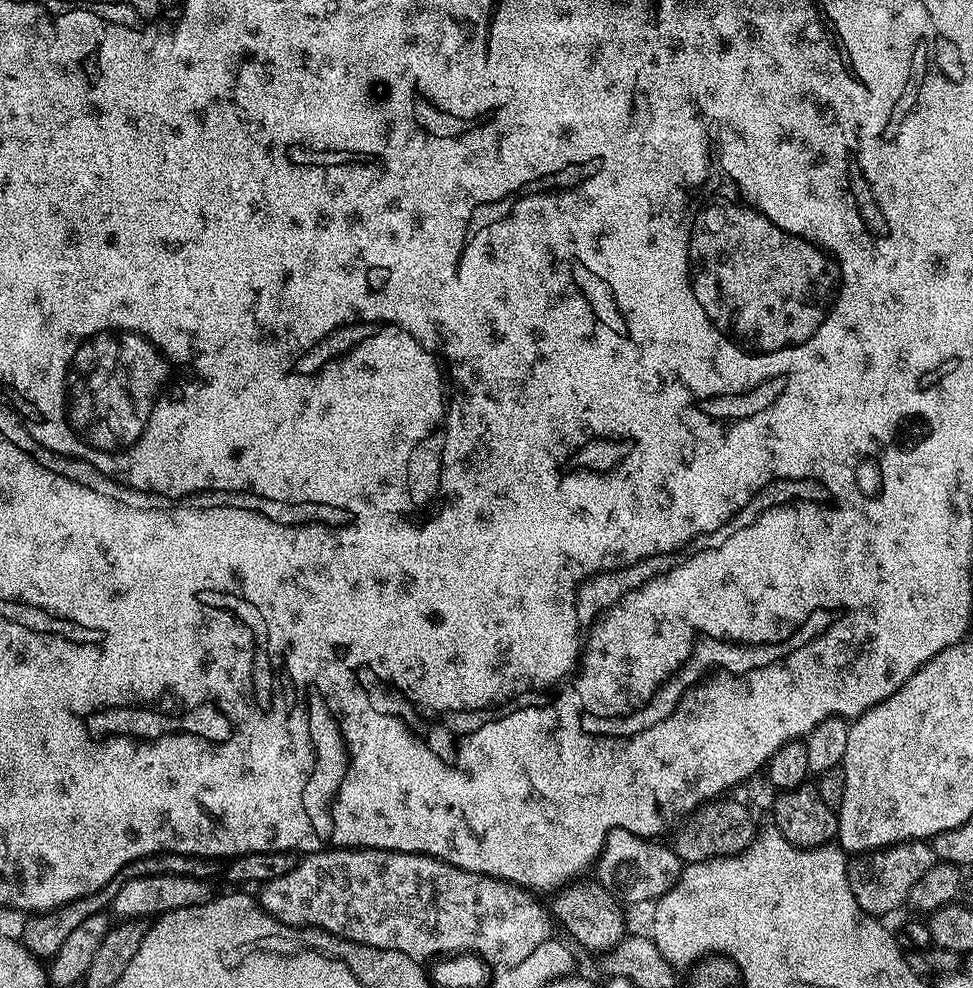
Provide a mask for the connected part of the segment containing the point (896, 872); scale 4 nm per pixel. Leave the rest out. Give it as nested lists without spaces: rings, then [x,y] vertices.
[[[907,840],[888,848],[878,848],[874,852],[859,853],[849,863],[848,885],[850,890],[854,890],[858,906],[879,918],[887,911],[904,908],[908,904],[908,895],[914,882],[918,882],[918,878],[922,878],[922,874],[926,874],[926,870],[930,870],[934,863],[937,863],[937,858],[925,841]]]

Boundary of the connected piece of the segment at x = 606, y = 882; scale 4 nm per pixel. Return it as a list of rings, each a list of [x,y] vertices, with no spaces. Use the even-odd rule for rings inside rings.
[[[615,828],[606,838],[600,857],[596,859],[595,879],[625,905],[647,905],[659,900],[662,894],[676,887],[682,871],[682,862],[676,851],[667,843],[660,843],[664,842],[653,842],[651,839],[630,834],[630,830]]]

